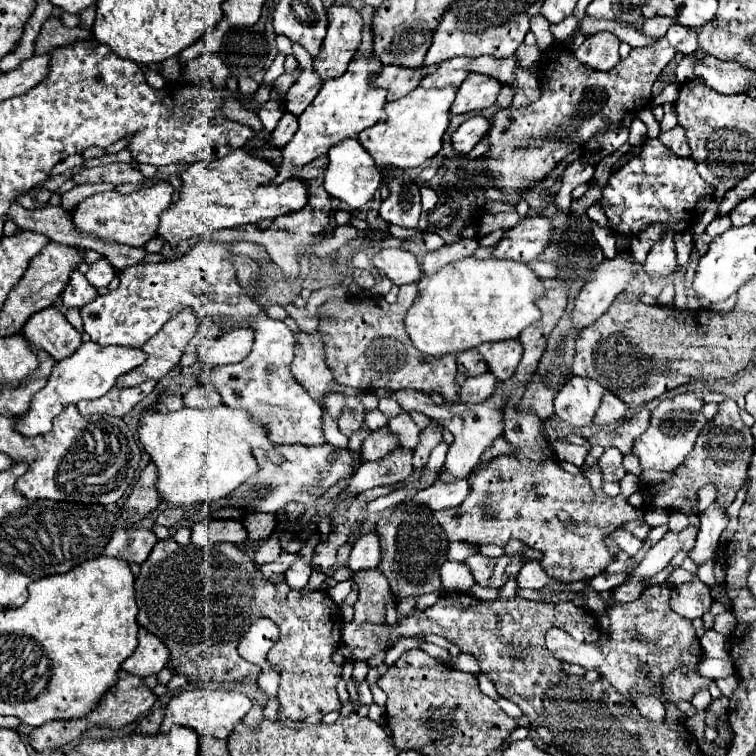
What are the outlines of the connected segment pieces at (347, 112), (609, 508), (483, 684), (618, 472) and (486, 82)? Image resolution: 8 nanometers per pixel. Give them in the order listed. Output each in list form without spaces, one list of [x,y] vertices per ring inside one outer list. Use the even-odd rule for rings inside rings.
[[[358,55],[350,61],[344,75],[334,77],[334,79],[326,79],[322,83],[314,101],[300,115],[300,119],[298,119],[300,127],[298,127],[296,135],[282,149],[284,161],[282,161],[282,165],[278,169],[278,177],[274,181],[282,183],[284,179],[294,177],[294,173],[298,169],[302,169],[304,165],[308,165],[310,161],[314,161],[316,157],[326,153],[332,145],[336,145],[348,137],[358,139],[358,133],[362,129],[366,129],[368,125],[374,125],[376,121],[384,121],[384,117],[386,117],[386,111],[384,111],[386,89],[374,87],[374,83],[372,83],[378,77],[382,67],[384,65],[376,55]]]
[[[512,405],[504,415],[504,437],[518,449],[516,455],[500,455],[486,467],[474,471],[468,477],[470,493],[462,505],[436,511],[436,519],[448,535],[448,541],[466,541],[474,545],[506,545],[510,539],[518,539],[532,549],[544,553],[540,563],[552,577],[572,583],[600,575],[612,561],[604,537],[626,521],[644,517],[644,509],[628,503],[624,495],[608,497],[602,491],[594,491],[590,481],[580,475],[570,475],[558,467],[554,449],[540,433],[540,419],[528,411],[518,411]],[[558,511],[566,511],[580,527],[566,531],[558,521]]]
[[[480,673],[478,679],[480,679],[480,689],[482,689],[490,699],[494,699],[494,701],[500,701],[500,699],[502,699],[502,697],[498,695],[498,691],[494,689],[494,683],[492,683],[484,673]]]
[[[608,447],[604,455],[598,459],[598,465],[604,473],[604,481],[620,481],[626,475],[626,469],[622,465],[622,453],[616,447]]]
[[[470,73],[466,81],[458,87],[456,101],[452,103],[452,115],[482,111],[496,103],[496,97],[502,89],[502,83],[494,77],[486,77],[482,73]]]

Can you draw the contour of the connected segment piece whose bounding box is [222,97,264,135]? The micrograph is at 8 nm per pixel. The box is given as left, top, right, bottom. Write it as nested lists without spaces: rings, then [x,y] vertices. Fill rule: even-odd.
[[[230,97],[230,99],[224,103],[222,109],[224,109],[224,117],[226,117],[226,119],[230,119],[230,121],[238,121],[238,123],[244,123],[244,125],[252,127],[258,135],[264,131],[264,125],[262,125],[260,117],[258,117],[256,113],[246,111],[244,107],[240,107],[240,105],[236,103],[236,99]]]

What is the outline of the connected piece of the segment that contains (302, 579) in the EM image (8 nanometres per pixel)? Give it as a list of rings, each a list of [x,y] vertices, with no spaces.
[[[298,555],[298,559],[292,563],[292,567],[286,571],[286,583],[292,587],[292,589],[302,589],[306,587],[308,579],[310,579],[310,573],[312,573],[312,567],[310,563],[306,561],[306,557]]]

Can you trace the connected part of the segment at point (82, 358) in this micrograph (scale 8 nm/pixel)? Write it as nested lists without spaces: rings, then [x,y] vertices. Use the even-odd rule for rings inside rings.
[[[86,341],[80,345],[80,349],[72,355],[66,357],[64,361],[56,363],[48,383],[44,389],[40,389],[36,393],[36,397],[32,399],[32,409],[20,417],[18,421],[18,431],[26,433],[26,435],[42,435],[48,433],[48,429],[52,429],[52,419],[70,403],[78,403],[82,399],[98,399],[104,393],[108,393],[114,385],[116,379],[132,369],[136,369],[138,365],[142,365],[148,359],[148,355],[142,349],[136,347],[122,347],[122,345],[96,345],[94,341]]]

